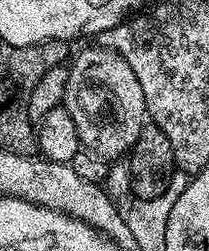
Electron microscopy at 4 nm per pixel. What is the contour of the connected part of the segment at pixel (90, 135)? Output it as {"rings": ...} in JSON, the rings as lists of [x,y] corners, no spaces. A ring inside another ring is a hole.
{"rings":[[[97,45],[73,56],[66,73],[64,106],[76,121],[83,148],[102,159],[118,161],[129,156],[140,133],[148,126],[144,89],[136,81],[128,61],[116,53]]]}

